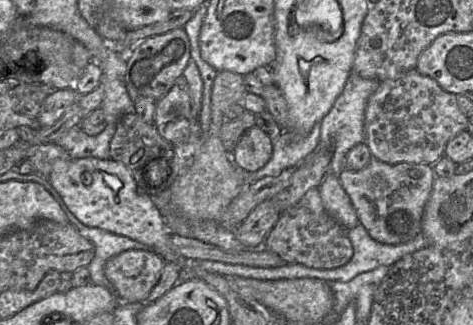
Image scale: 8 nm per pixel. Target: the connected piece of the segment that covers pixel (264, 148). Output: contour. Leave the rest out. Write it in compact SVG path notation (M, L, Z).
M255 124L243 133L231 153L231 158L241 169L256 171L269 161L272 155L273 141Z

